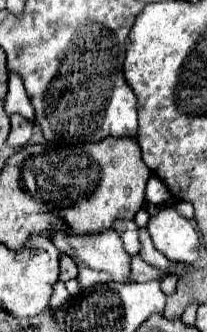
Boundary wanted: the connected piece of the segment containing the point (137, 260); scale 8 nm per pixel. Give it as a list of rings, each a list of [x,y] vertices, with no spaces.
[[[133,257],[131,259],[131,273],[129,273],[129,279],[131,281],[149,281],[149,279],[163,279],[165,273],[159,273],[155,267],[147,265],[141,257]]]

